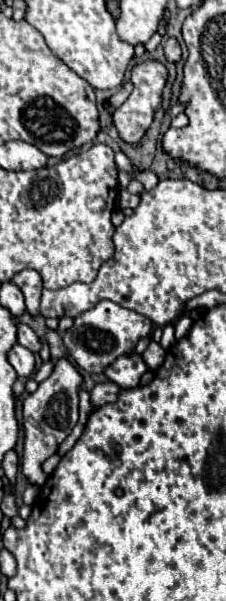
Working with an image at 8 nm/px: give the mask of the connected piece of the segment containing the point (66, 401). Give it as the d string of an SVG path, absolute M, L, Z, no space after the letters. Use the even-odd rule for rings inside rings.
M58 360L54 366L52 374L38 386L34 394L24 398L24 456L22 456L22 472L24 476L32 482L42 486L46 482L46 474L42 472L42 462L50 458L56 450L58 444L72 432L72 428L78 422L78 386L82 384L82 376L78 370L68 362L68 360ZM44 434L54 434L56 442L48 444L44 442Z

